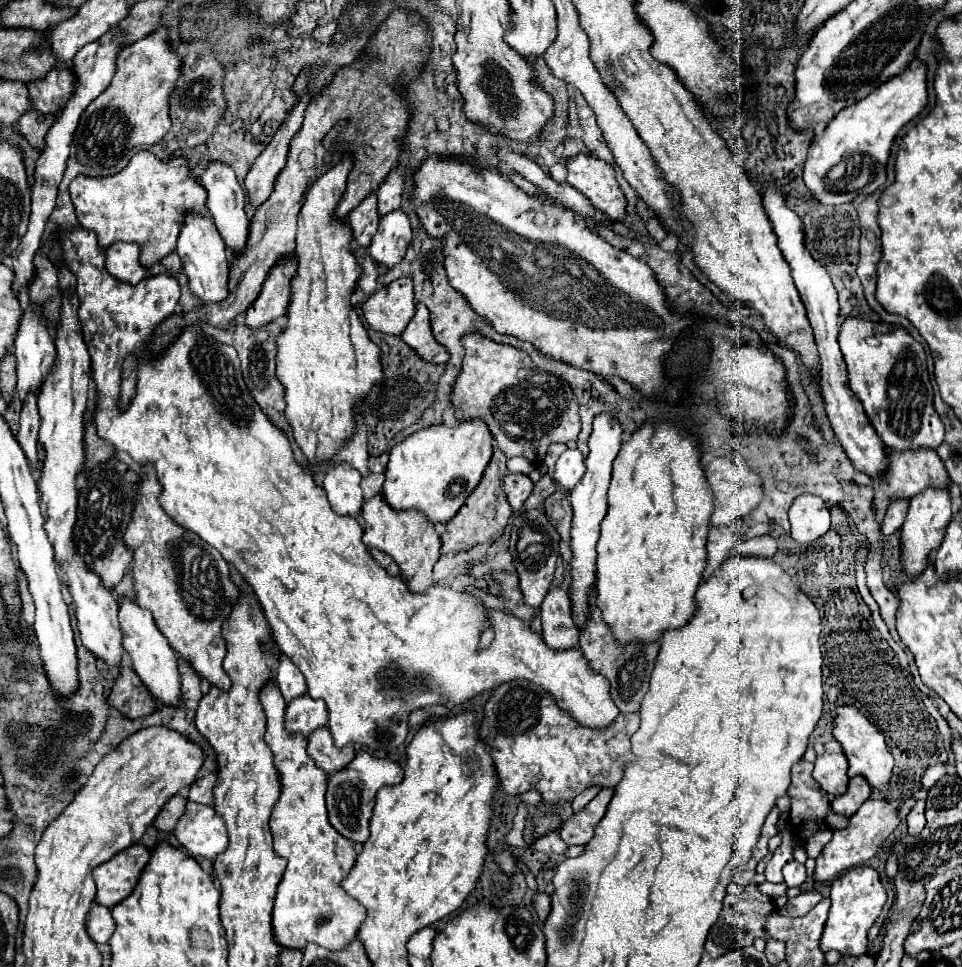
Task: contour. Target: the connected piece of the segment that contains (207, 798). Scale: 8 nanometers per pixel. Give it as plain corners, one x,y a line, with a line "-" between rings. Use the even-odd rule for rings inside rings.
211,772
203,778
199,778
189,792
189,800
201,802
201,804
213,804
213,788
217,784
217,772

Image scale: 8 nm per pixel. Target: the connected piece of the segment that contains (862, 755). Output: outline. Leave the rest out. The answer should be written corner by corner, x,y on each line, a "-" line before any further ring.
837,706
835,710
835,726
833,736
841,742
843,752
849,760
849,776
863,776
871,788
879,790
881,794
889,792
889,782
893,776
893,756
887,748
885,736
853,706

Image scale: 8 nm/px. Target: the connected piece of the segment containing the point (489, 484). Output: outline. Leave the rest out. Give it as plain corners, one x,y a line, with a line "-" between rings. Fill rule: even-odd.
493,448
493,458
481,478
481,482
477,484
477,488
471,492
471,496
465,500
465,504
461,506
461,510
457,512
457,516
453,520
447,522
447,532
443,534
441,542
441,554
451,552
451,550
469,550
475,544
483,544
483,542
493,542
495,538
499,538
507,526
507,520
511,516
511,506
507,504
507,496
503,496
503,478
507,476
507,456
503,456
503,452
499,448

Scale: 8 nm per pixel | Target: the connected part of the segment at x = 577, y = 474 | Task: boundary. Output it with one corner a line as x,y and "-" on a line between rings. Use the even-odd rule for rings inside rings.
567,450
557,460
555,480
565,488
575,488
585,474
585,456
579,450

